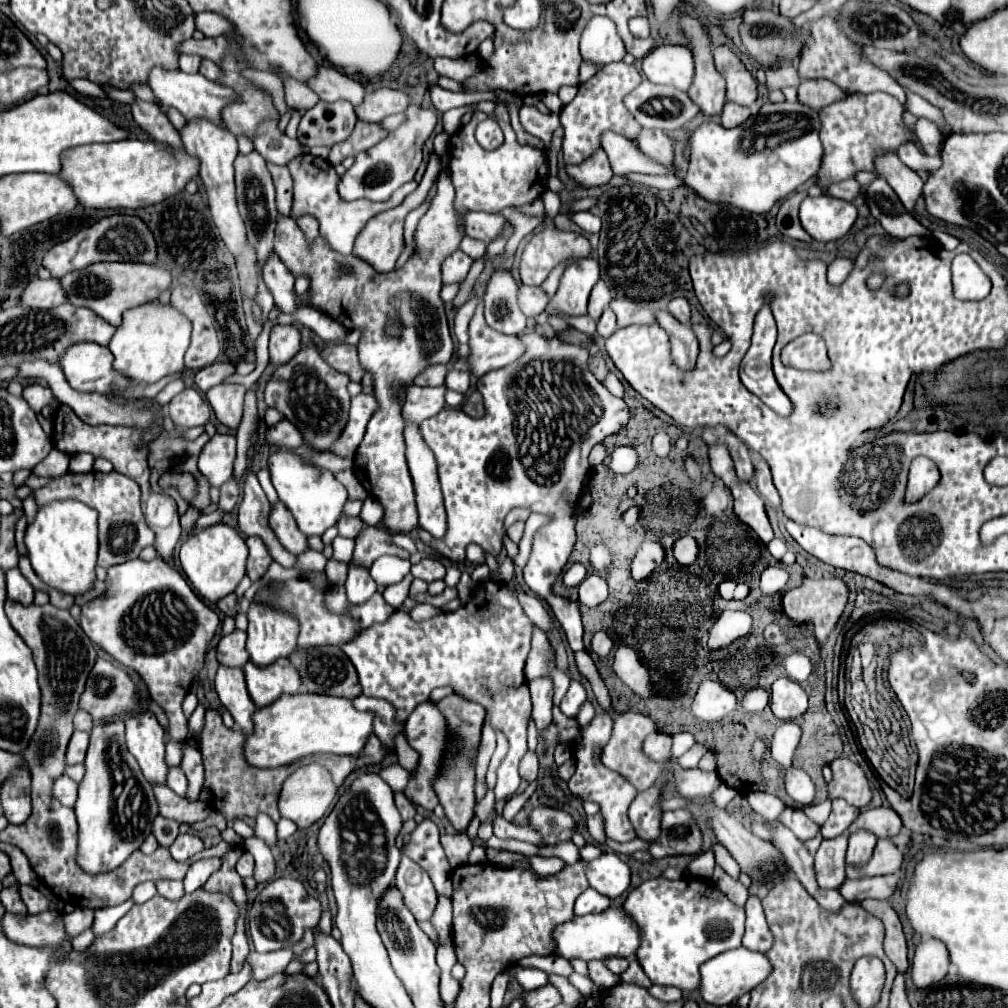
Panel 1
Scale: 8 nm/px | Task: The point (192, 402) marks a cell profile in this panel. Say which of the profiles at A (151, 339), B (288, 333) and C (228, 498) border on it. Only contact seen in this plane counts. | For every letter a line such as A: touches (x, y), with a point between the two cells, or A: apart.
A: apart
B: apart
C: apart

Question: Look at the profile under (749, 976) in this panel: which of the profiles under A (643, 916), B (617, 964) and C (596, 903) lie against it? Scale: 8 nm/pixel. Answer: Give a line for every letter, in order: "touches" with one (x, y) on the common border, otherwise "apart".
A: touches (712, 958)
B: apart
C: apart

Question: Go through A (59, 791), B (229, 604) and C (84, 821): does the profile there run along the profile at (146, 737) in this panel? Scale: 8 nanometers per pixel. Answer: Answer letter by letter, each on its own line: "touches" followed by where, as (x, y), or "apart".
A: apart
B: apart
C: touches (132, 755)

